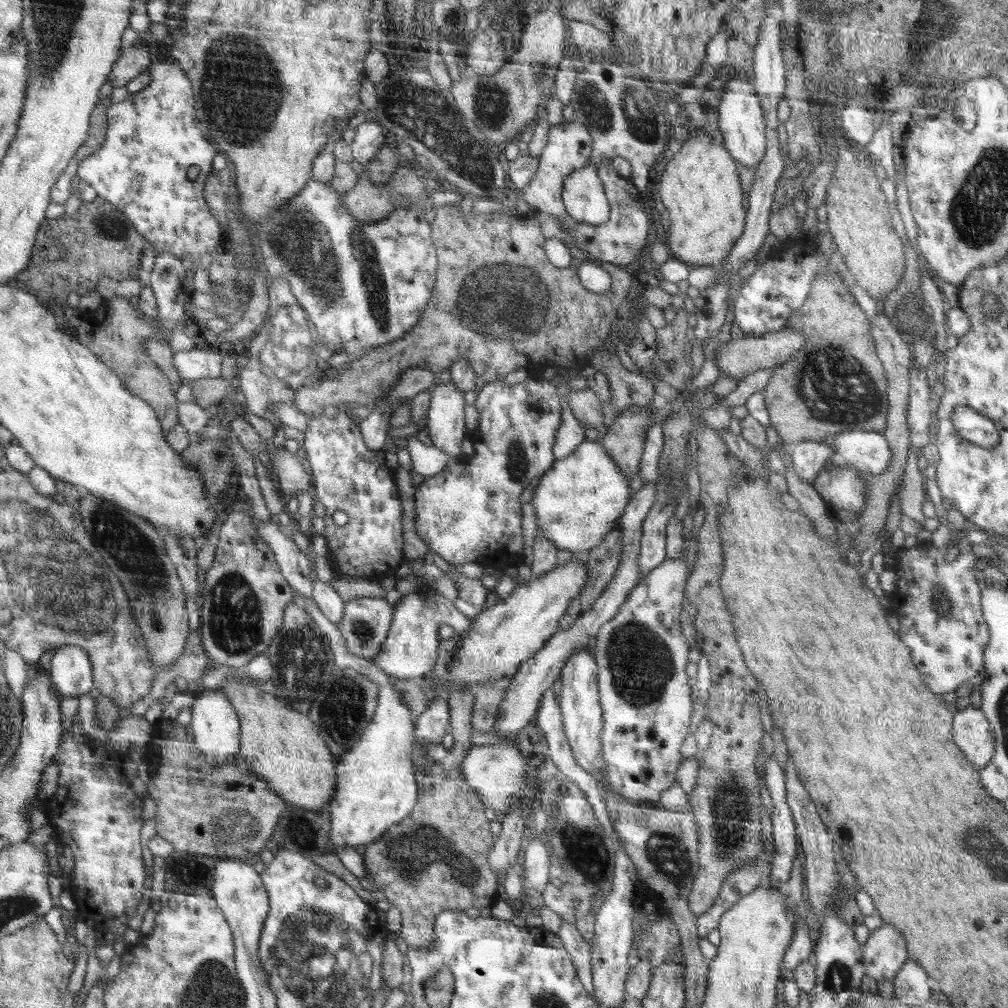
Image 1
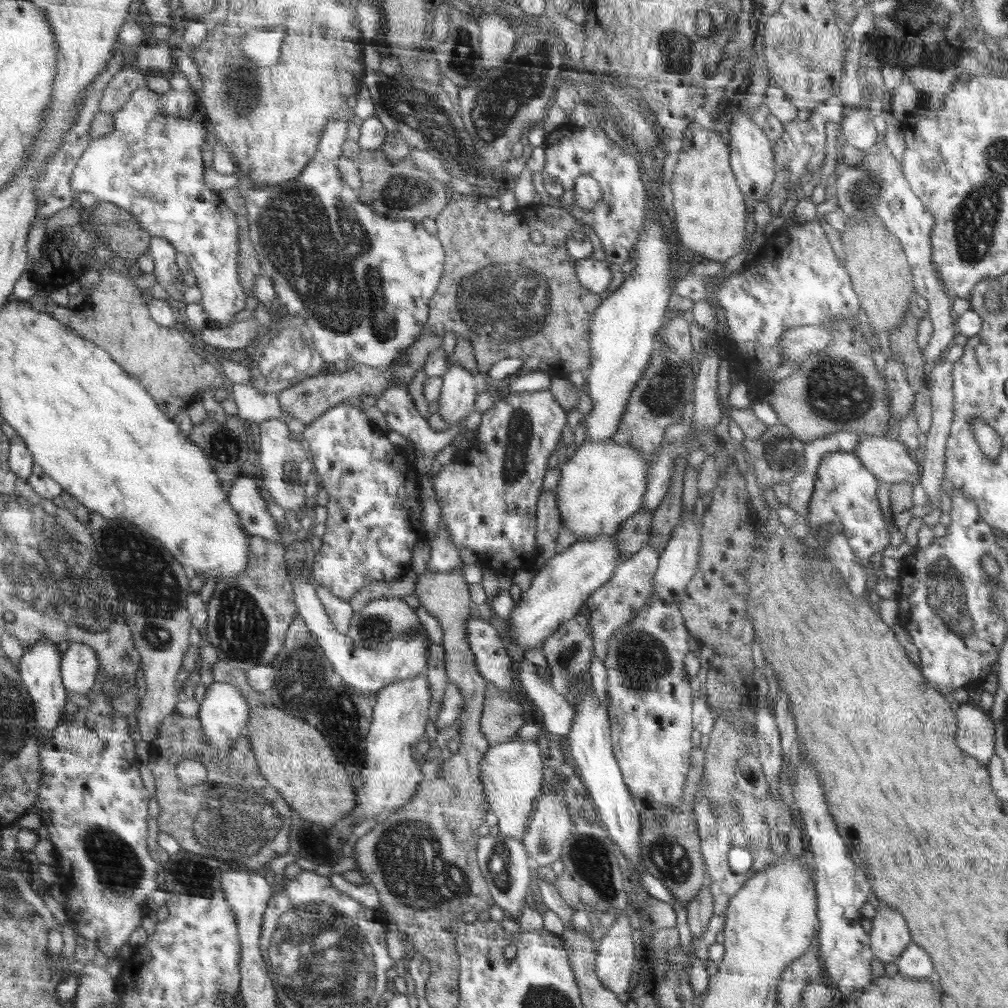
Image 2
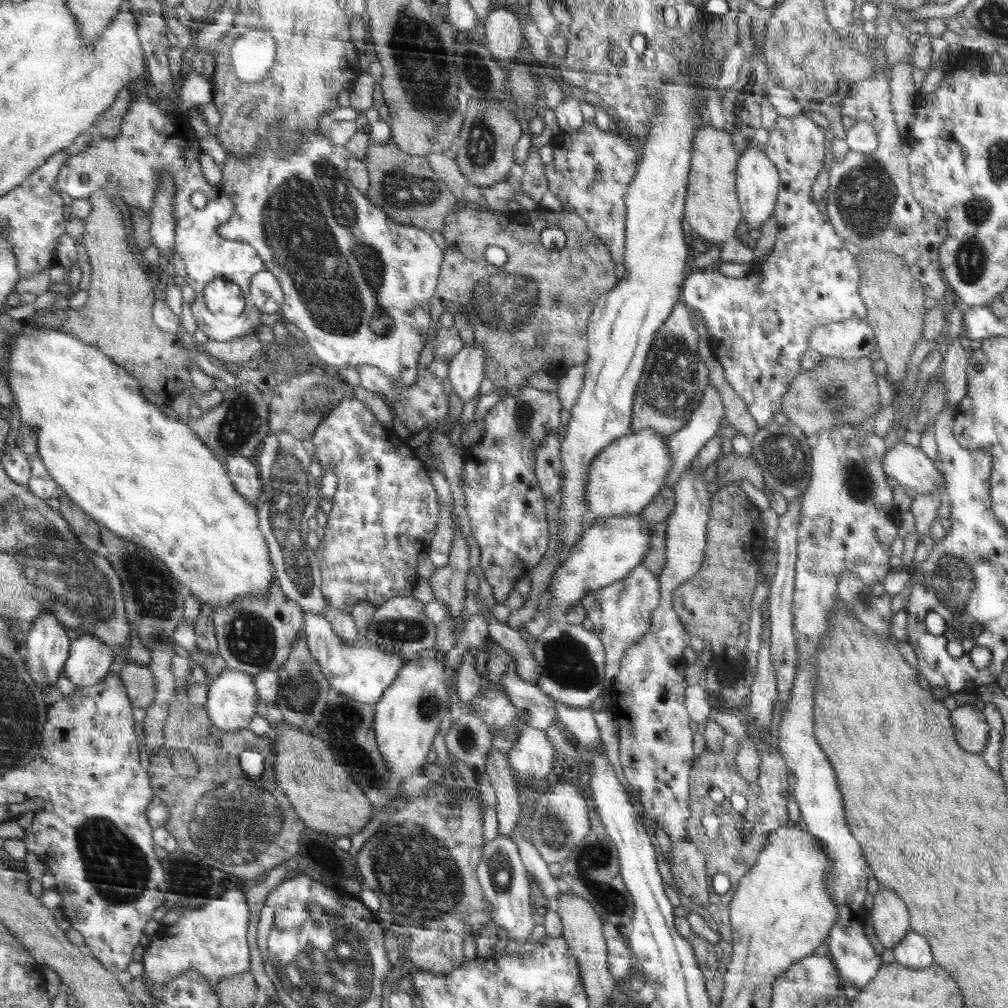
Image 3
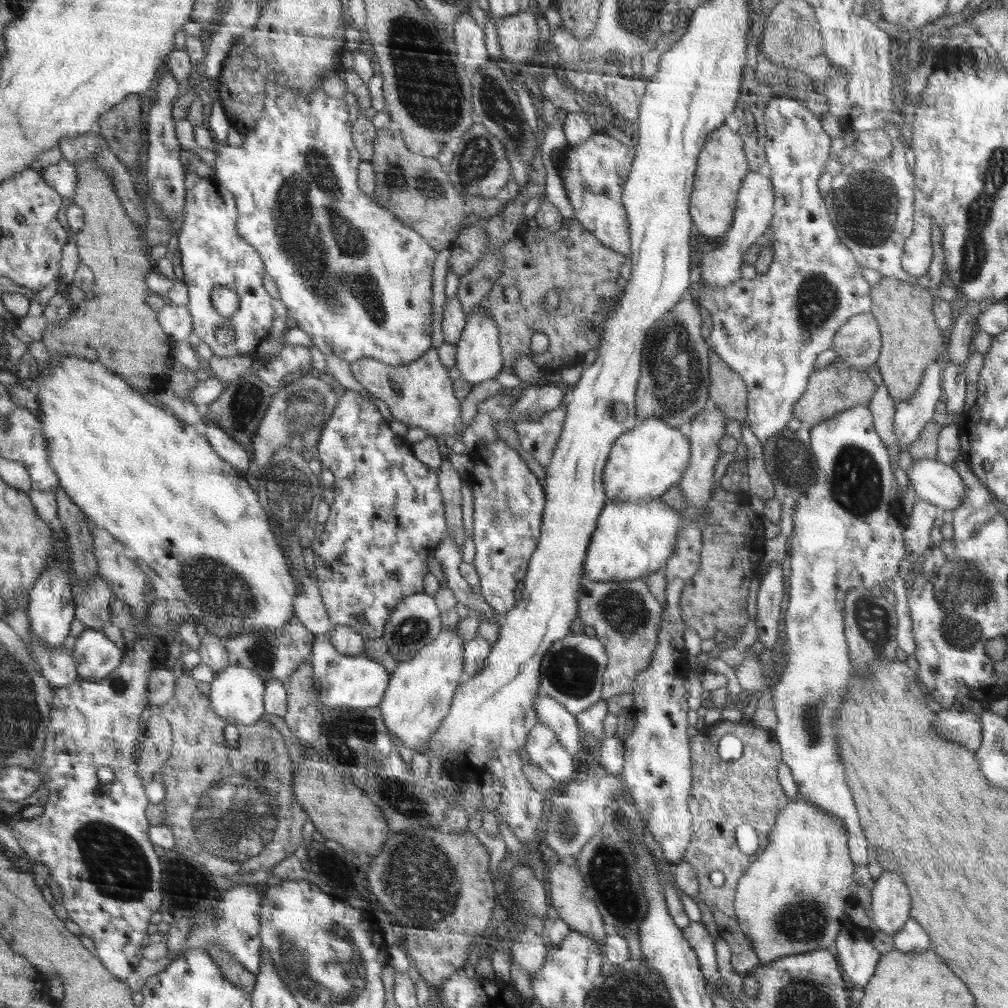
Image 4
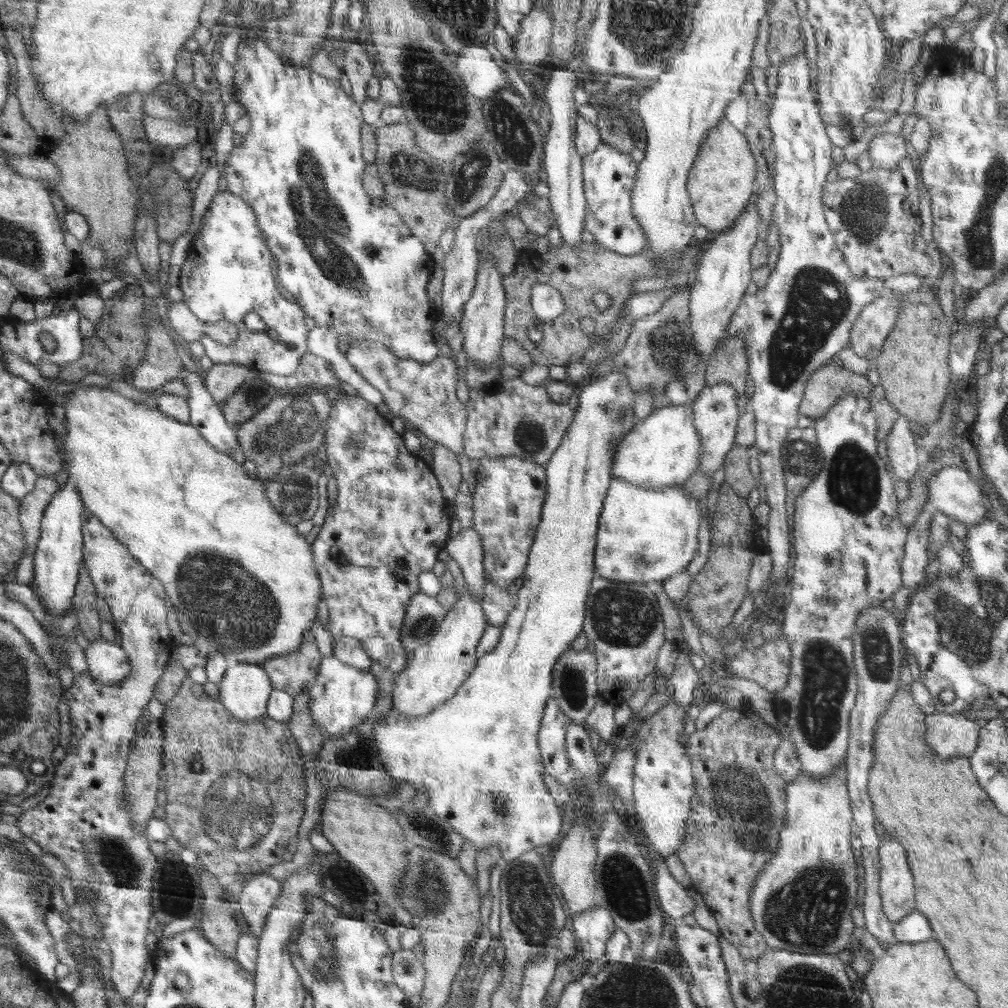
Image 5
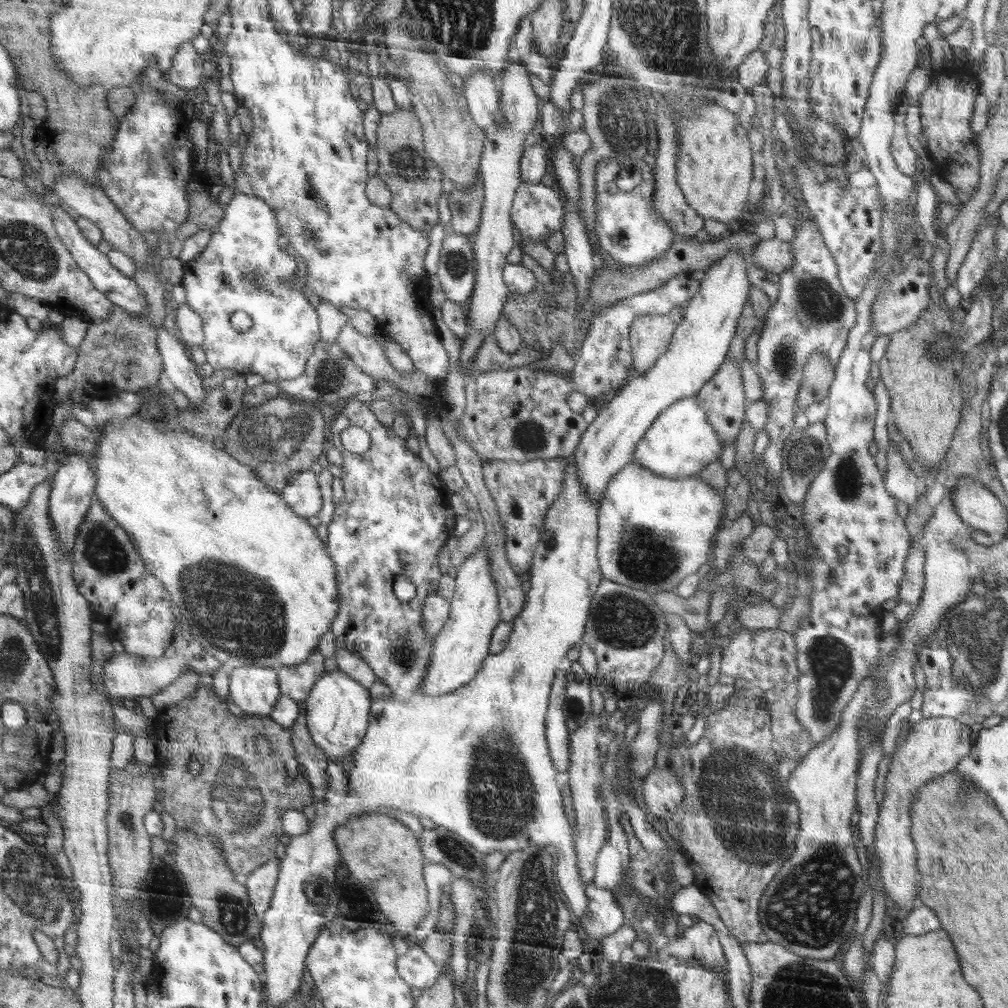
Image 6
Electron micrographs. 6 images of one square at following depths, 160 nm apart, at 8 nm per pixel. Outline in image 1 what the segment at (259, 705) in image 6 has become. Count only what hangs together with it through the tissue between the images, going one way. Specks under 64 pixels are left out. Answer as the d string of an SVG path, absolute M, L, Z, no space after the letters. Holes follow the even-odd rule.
M206 691L200 697L195 698L193 708L191 710L192 719L189 724L194 730L195 739L200 750L208 760L213 760L217 766L229 765L228 756L236 754L240 750L240 742L238 742L238 732L241 729L241 721L235 706L228 700L228 696L220 691Z

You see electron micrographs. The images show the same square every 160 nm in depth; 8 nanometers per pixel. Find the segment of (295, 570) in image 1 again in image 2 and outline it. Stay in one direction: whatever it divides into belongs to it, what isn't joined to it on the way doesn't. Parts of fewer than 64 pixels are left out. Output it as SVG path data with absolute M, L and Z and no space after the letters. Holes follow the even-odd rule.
M242 474L227 489L230 491L230 503L248 533L266 538L268 542L281 544L277 522L268 514L266 502L258 492L254 477ZM300 574L290 579L295 592L295 603L298 604L299 617L304 620L306 628L314 634L317 643L322 647L330 661L336 677L342 679L360 694L376 694L392 682L414 678L427 670L427 658L430 656L430 641L420 631L410 631L403 637L382 644L378 648L357 646L347 635L336 630L327 611L318 599L315 584L302 580Z

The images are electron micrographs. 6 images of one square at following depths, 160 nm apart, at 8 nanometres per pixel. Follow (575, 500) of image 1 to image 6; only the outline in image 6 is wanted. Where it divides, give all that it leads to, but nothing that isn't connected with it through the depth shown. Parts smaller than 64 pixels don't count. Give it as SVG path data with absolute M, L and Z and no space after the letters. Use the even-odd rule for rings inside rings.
M693 394L673 402L658 415L645 436L638 442L633 460L637 460L640 466L666 478L688 477L719 459L723 451L722 446L724 444L721 438L708 424L707 414Z

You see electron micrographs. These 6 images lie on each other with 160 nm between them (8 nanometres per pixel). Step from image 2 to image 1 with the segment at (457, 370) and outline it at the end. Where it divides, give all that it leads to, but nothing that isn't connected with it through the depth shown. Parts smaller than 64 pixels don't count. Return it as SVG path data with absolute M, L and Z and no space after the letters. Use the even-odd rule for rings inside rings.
M439 381L431 394L430 411L427 427L432 444L443 450L449 457L449 465L455 465L462 460L462 439L466 436L464 427L464 392L457 389L451 382L444 384Z

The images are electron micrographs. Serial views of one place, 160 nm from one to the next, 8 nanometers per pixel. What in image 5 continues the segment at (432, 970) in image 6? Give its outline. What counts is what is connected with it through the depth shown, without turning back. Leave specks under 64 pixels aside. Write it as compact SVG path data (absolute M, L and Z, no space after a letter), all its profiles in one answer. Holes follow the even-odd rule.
M411 950L395 952L395 979L408 999L415 994L420 995L423 989L426 971L421 962L420 956Z

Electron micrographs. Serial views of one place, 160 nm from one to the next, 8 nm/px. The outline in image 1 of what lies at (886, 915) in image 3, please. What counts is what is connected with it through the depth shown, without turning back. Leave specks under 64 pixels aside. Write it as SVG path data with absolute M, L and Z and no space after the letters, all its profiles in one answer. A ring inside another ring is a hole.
M883 924L870 933L863 945L865 974L874 980L890 980L909 959L905 938L891 924Z

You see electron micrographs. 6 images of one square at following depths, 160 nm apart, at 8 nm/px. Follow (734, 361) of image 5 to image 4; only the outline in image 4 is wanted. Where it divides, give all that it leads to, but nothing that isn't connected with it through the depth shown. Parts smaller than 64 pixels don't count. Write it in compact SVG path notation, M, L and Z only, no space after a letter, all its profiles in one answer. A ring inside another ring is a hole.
M709 350L710 402L729 420L747 421L747 388L742 378L718 354Z

